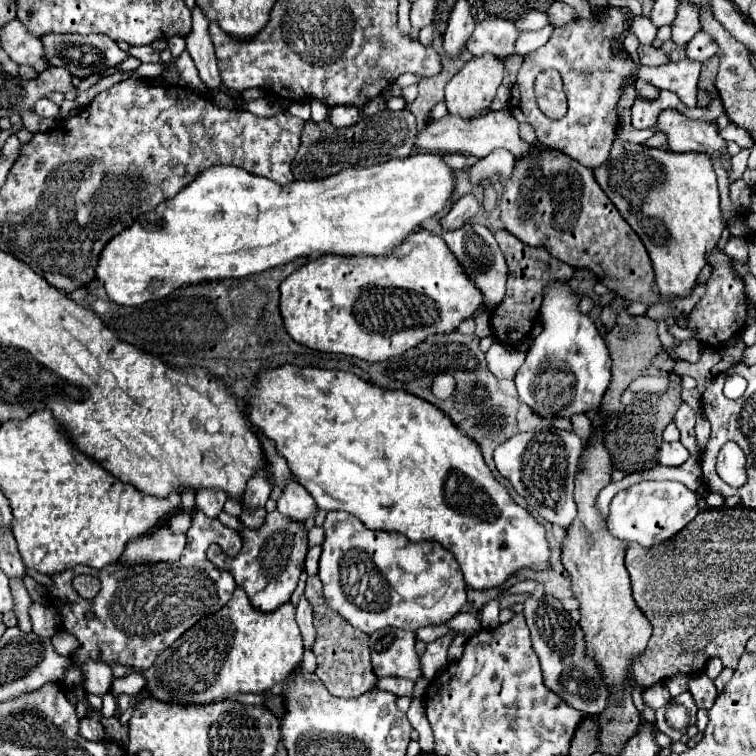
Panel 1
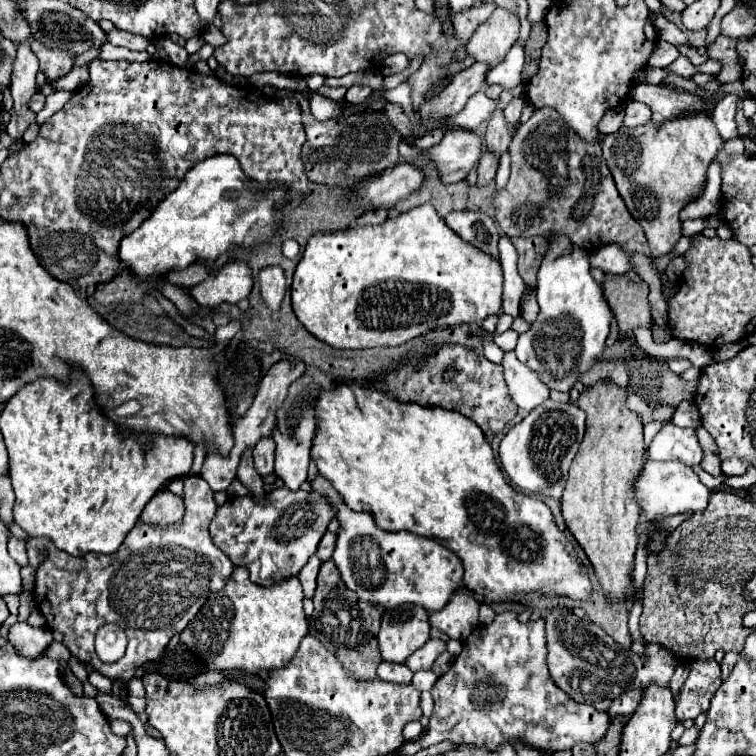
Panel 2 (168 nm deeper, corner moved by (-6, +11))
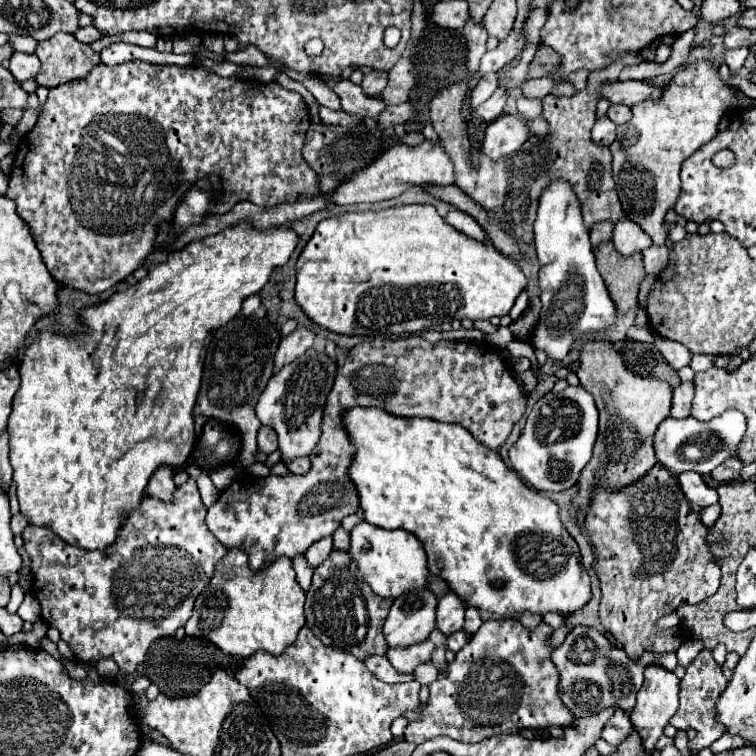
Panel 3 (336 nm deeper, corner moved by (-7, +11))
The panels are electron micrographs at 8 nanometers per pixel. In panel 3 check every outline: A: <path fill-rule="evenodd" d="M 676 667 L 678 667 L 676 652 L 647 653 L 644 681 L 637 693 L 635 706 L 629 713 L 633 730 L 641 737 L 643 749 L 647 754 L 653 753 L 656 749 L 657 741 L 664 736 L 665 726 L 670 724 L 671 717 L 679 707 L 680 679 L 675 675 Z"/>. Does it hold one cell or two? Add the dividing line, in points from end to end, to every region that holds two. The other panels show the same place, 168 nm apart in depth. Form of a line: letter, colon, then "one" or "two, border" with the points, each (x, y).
A: two, border (647, 667), (651, 664), (657, 664), (673, 672)

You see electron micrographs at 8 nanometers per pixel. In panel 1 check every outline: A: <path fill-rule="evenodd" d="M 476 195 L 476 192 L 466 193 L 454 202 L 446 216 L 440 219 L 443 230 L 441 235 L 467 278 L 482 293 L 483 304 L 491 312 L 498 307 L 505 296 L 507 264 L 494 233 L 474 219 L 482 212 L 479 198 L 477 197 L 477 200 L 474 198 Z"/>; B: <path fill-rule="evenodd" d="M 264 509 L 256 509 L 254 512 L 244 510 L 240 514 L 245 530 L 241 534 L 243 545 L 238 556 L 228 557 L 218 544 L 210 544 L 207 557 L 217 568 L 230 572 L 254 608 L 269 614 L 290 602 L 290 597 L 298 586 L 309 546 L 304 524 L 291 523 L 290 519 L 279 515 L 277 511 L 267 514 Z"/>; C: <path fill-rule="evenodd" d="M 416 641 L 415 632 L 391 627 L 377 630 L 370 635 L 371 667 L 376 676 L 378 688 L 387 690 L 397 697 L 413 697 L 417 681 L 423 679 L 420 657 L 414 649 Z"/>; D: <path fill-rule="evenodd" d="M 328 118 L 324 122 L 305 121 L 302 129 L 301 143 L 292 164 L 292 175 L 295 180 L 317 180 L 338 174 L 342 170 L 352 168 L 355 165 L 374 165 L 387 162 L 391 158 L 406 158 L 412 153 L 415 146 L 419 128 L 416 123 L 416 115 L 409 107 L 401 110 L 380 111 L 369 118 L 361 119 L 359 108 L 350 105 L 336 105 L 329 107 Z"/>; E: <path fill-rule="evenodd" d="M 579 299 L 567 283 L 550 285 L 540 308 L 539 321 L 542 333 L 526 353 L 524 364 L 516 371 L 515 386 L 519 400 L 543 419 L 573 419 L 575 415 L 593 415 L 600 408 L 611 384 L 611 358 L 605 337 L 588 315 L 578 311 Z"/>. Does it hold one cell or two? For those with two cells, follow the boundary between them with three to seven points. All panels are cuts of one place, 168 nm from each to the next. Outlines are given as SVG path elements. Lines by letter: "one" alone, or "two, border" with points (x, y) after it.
A: two, border (474, 219), (469, 220), (456, 229), (443, 231)
B: two, border (267, 514), (264, 522), (256, 530), (248, 527), (245, 528)
C: two, border (377, 679), (397, 677), (409, 679), (415, 683)
D: two, border (327, 118), (335, 127), (346, 127), (360, 119)
E: one

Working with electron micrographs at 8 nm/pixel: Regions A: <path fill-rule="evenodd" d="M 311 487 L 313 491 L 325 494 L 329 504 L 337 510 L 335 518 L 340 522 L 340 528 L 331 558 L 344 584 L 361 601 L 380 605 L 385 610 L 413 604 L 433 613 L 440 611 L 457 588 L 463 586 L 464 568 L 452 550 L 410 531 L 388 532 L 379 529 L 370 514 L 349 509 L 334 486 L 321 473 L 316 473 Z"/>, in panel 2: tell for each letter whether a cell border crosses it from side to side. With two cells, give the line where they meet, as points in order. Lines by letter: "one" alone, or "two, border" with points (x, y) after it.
A: one

